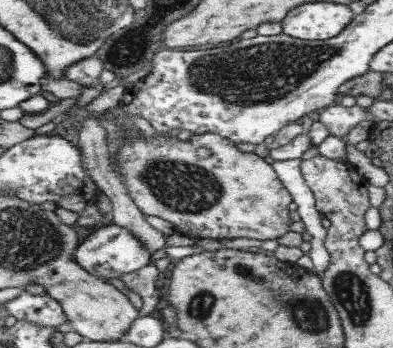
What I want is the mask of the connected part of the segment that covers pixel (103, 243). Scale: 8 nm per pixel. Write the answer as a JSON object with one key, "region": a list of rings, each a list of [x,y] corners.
{"region":[[[115,223],[89,232],[89,236],[78,246],[74,256],[82,268],[99,278],[121,278],[121,275],[146,268],[153,262],[151,250],[141,239]]]}

